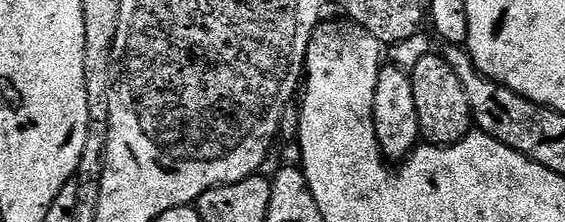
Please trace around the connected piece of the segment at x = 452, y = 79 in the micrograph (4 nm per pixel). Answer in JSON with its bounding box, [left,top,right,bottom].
[411,51,473,145]

